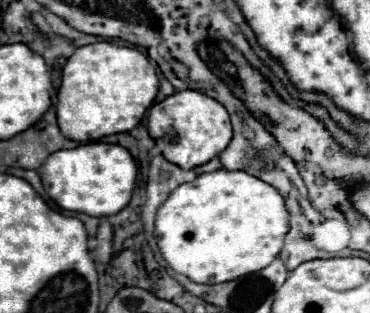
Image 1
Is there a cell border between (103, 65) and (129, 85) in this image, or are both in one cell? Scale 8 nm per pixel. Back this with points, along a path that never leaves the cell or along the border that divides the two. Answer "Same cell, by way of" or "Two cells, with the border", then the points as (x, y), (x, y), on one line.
Same cell, by way of (113, 78)

